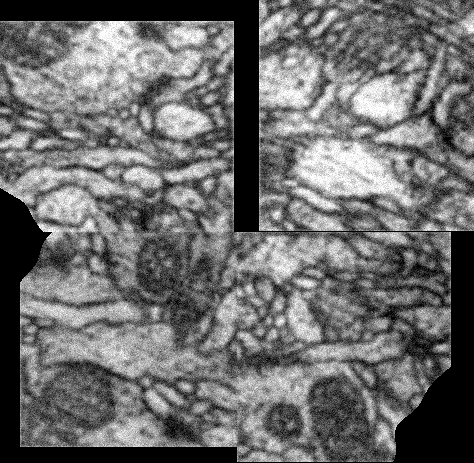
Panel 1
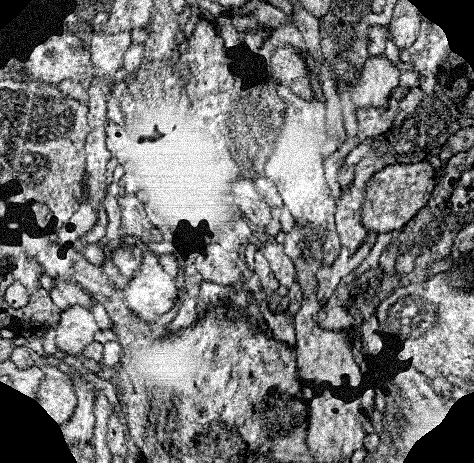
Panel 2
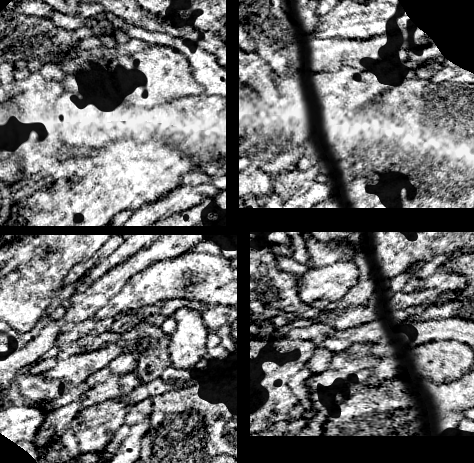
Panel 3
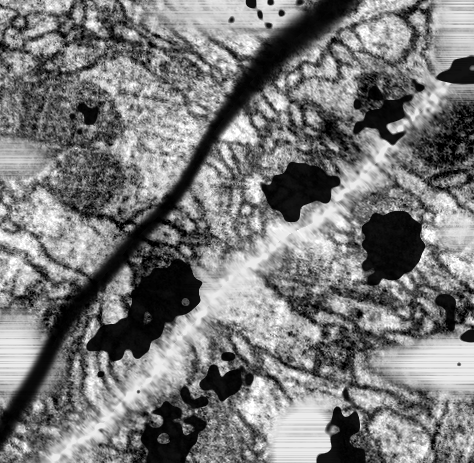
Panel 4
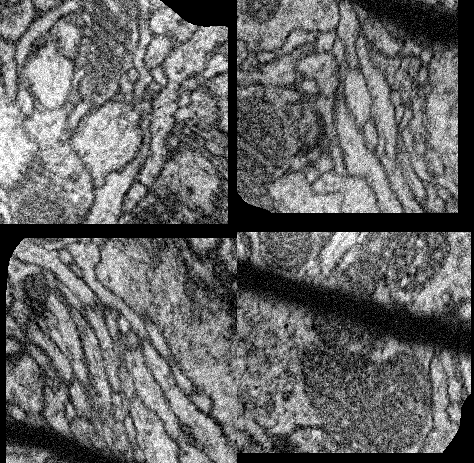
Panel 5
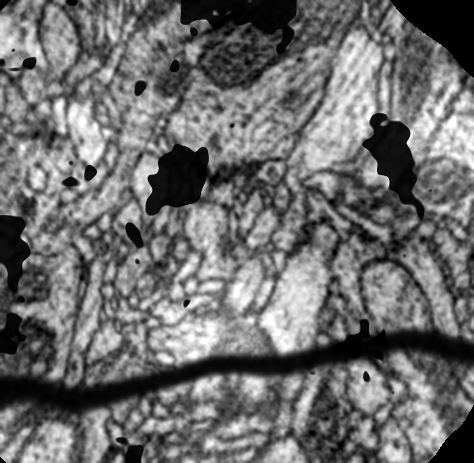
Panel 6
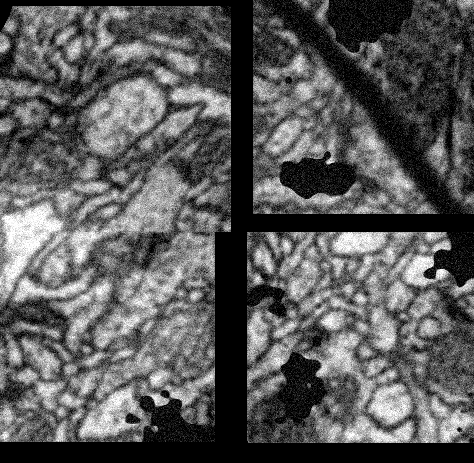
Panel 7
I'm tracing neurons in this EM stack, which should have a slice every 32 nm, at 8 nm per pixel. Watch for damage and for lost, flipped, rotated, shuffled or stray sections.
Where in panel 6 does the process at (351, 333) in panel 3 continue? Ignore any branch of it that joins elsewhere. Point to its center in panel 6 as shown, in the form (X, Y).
(84, 130)

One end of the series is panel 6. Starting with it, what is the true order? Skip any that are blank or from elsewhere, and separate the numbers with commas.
6, 2, 7, 4, 1, 5, 3

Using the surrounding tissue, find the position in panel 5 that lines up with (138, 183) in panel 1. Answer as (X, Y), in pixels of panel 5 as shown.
(353, 114)

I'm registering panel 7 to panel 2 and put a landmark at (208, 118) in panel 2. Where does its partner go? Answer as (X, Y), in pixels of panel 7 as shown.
(158, 282)

